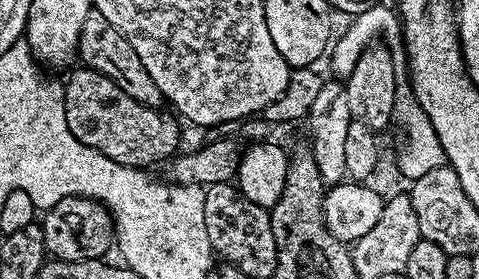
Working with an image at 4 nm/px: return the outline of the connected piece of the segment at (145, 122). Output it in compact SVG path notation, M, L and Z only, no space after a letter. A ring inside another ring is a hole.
M79 66L68 78L67 88L64 87L62 93L69 130L85 146L100 151L113 162L134 170L147 170L143 168L150 164L163 164L180 151L180 121L170 111L167 113L159 108L150 108L147 104L129 98L129 94L105 78L105 74Z

